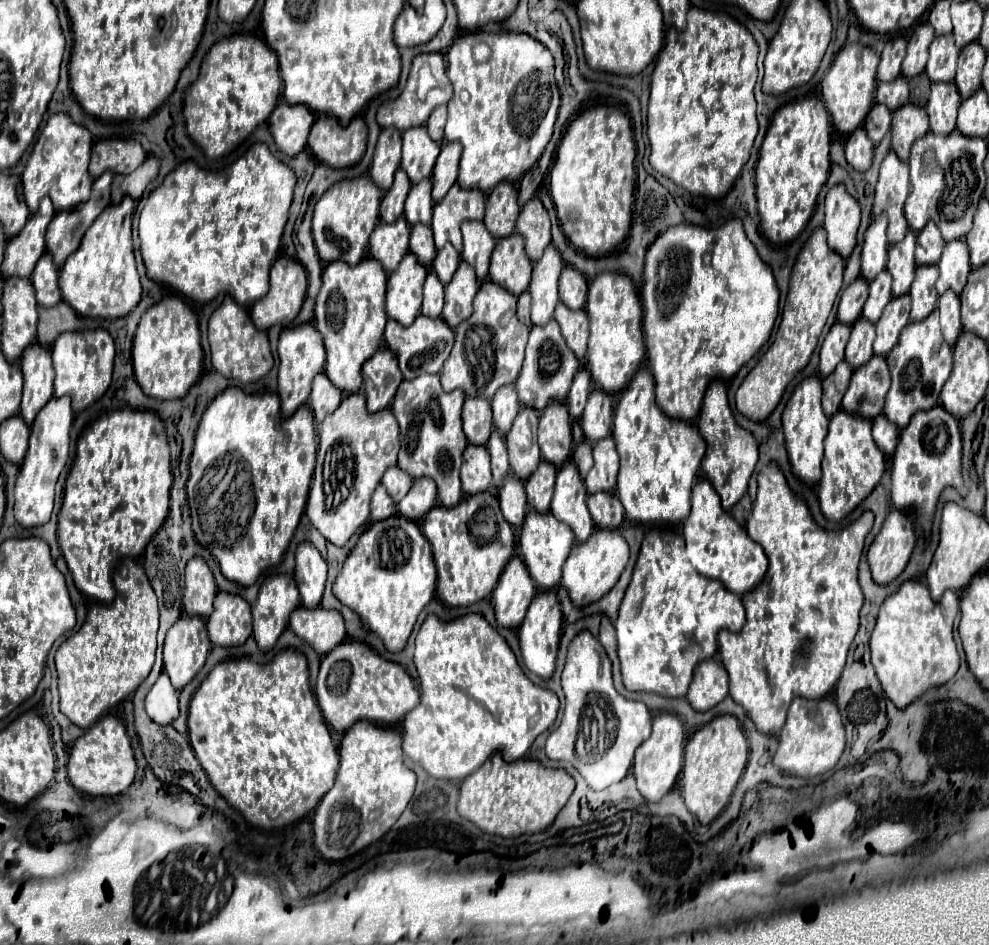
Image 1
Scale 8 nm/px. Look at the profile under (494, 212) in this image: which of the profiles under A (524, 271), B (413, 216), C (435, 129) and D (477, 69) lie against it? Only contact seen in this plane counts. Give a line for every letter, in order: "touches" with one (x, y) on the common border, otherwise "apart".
A: touches (505, 237)
B: apart
C: apart
D: touches (501, 182)

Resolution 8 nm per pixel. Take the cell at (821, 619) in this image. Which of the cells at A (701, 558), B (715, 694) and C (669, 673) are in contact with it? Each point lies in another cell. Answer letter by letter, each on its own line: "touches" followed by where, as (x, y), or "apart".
A: touches (766, 557)
B: touches (727, 674)
C: touches (732, 631)

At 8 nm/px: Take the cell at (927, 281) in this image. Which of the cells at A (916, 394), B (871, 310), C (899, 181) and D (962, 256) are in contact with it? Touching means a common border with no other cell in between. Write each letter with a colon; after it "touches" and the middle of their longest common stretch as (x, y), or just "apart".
A: touches (924, 318)
B: apart
C: apart
D: touches (936, 280)

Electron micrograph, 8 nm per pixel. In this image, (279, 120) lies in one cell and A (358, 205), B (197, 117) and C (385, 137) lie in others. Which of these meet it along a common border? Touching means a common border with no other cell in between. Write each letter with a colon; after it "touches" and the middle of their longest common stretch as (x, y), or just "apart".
A: apart
B: touches (273, 109)
C: apart

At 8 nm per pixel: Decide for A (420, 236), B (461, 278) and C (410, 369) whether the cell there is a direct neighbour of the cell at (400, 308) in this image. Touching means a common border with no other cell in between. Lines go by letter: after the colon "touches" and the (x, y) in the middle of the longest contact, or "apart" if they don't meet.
A: touches (418, 260)
B: apart
C: touches (401, 323)

